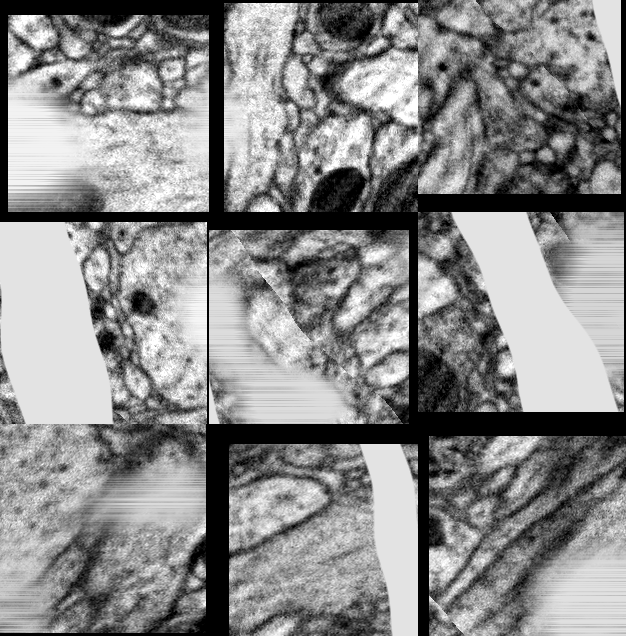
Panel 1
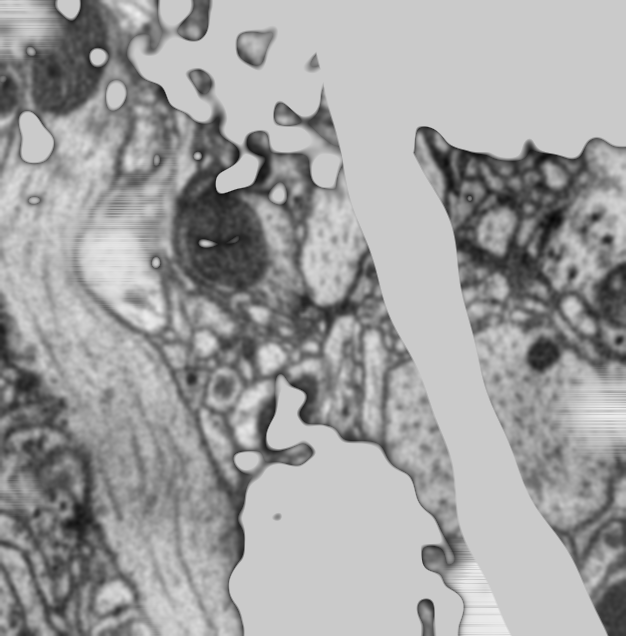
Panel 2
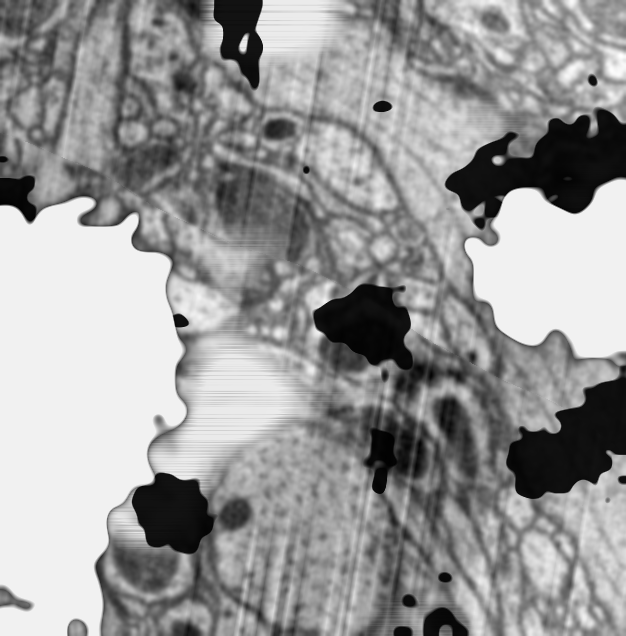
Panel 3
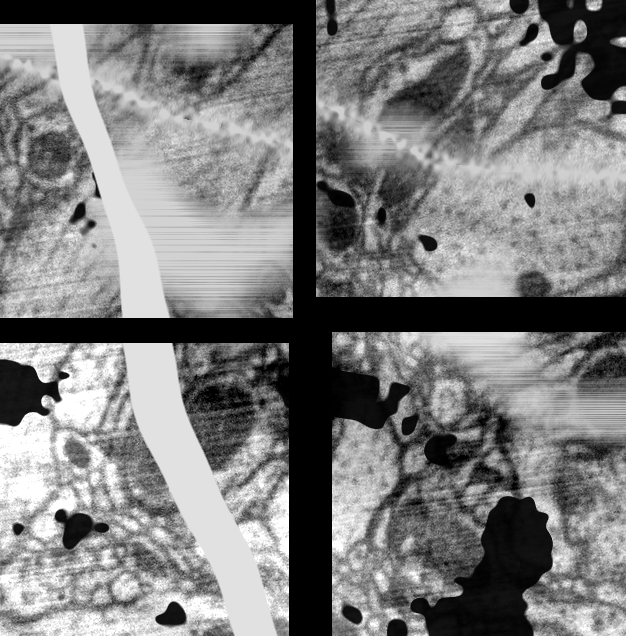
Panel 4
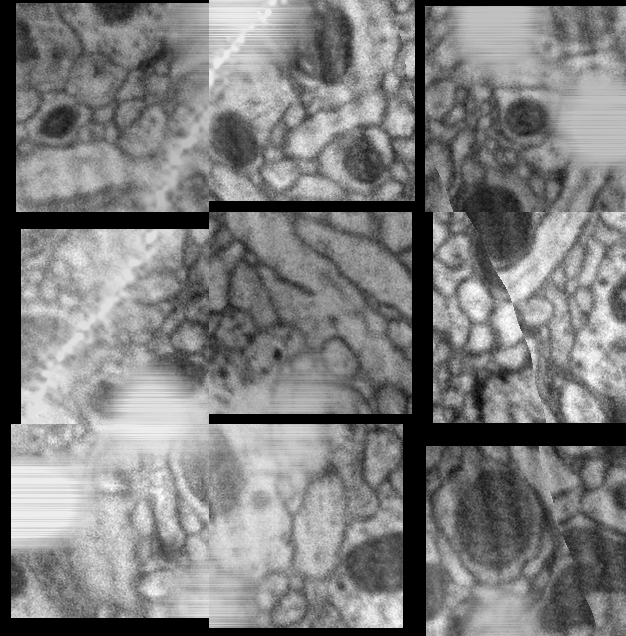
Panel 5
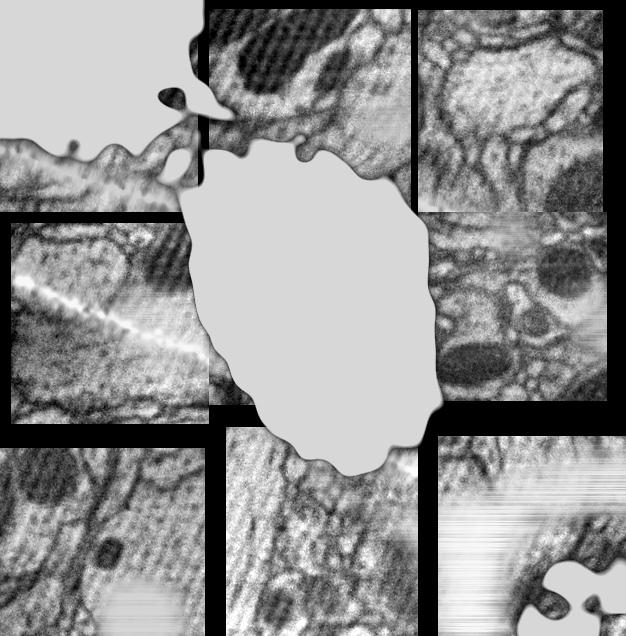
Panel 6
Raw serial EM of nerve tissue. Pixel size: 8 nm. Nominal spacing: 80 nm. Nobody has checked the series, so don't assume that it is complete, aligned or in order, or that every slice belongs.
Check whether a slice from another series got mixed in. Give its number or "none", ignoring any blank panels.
5

